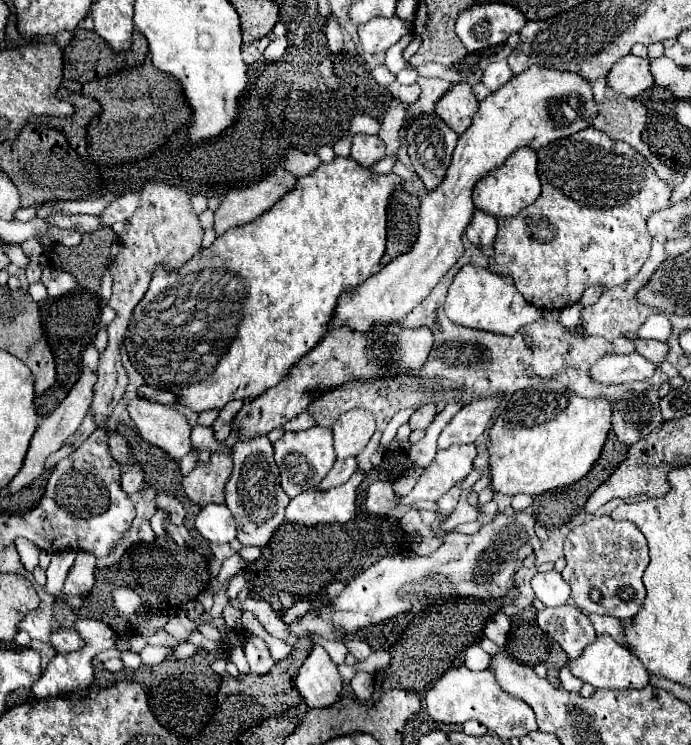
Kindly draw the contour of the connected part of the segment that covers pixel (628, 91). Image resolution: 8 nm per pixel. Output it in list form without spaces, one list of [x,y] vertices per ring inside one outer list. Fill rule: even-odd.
[[[626,54],[620,58],[610,72],[606,74],[606,86],[618,94],[624,94],[628,98],[634,98],[642,94],[646,88],[654,86],[652,74],[648,70],[648,60],[636,58],[632,54]]]

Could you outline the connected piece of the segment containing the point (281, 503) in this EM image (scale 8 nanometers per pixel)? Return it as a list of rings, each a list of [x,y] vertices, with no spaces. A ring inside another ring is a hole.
[[[258,436],[256,440],[248,442],[236,442],[232,446],[232,476],[226,482],[224,498],[226,506],[234,514],[238,540],[242,546],[266,546],[276,532],[276,528],[284,520],[284,508],[288,506],[290,498],[280,486],[278,466],[274,462],[272,444],[266,436]]]

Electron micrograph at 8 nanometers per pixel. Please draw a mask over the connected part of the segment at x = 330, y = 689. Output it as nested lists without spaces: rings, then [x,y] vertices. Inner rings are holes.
[[[320,644],[312,646],[312,652],[296,676],[296,686],[308,708],[332,706],[338,700],[342,678],[338,674],[338,666]]]

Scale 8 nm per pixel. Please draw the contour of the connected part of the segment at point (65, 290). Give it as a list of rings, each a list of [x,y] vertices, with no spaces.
[[[44,270],[42,282],[48,290],[48,298],[60,298],[64,294],[72,294],[76,290],[76,278],[64,270]]]

